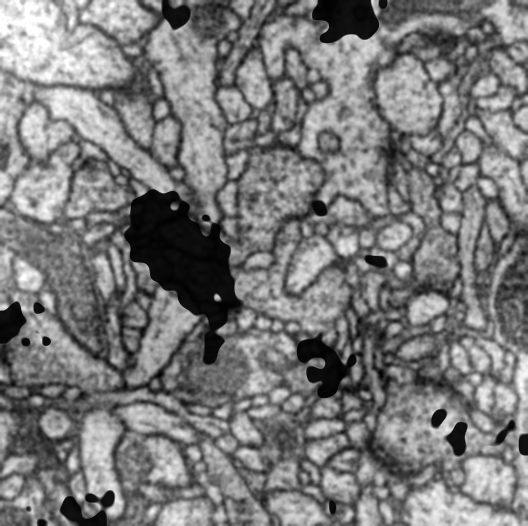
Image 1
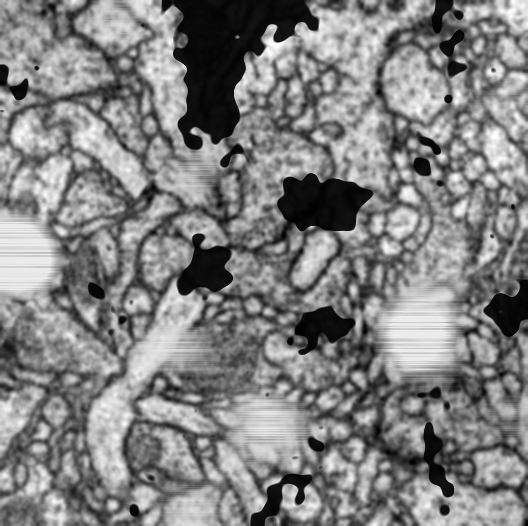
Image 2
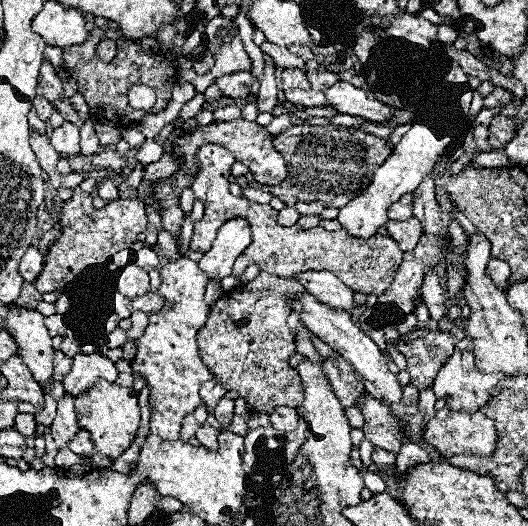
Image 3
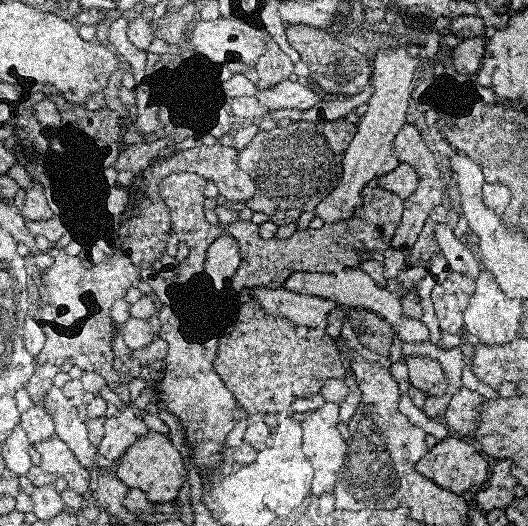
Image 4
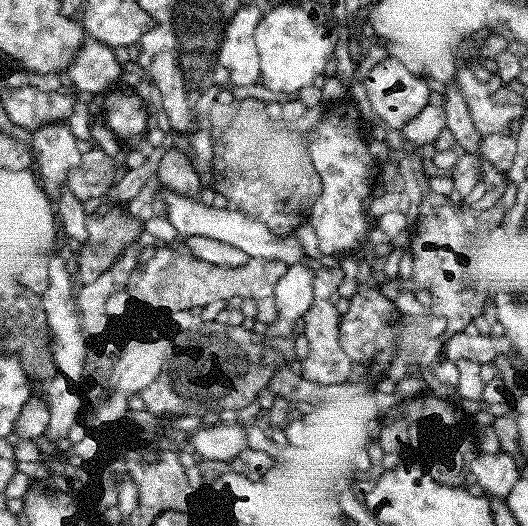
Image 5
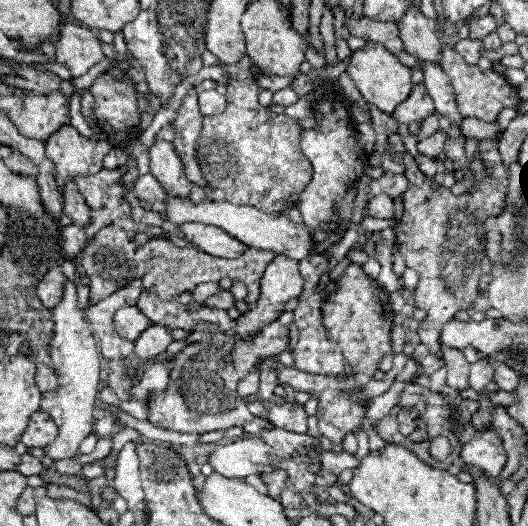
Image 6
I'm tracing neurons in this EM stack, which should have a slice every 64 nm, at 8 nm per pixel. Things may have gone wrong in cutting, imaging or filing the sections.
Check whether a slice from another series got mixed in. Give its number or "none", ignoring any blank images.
none

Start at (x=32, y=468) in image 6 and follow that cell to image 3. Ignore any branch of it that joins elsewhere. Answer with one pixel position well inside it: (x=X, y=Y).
(x=499, y=97)

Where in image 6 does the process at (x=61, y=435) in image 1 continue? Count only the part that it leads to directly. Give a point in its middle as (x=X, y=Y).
(x=41, y=430)

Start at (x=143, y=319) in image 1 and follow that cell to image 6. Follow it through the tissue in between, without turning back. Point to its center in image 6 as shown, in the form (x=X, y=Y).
(x=129, y=321)

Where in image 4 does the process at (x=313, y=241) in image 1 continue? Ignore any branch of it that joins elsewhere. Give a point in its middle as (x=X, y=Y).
(x=223, y=258)

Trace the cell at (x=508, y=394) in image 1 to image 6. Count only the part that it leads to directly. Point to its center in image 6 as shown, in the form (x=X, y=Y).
(x=481, y=374)

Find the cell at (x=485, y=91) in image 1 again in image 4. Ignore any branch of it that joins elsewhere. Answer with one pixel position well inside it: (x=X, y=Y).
(x=70, y=499)

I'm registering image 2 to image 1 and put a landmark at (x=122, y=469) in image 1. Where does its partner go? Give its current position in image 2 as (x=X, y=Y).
(x=130, y=459)

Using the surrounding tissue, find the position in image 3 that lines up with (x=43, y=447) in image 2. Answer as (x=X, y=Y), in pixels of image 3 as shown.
(x=512, y=95)

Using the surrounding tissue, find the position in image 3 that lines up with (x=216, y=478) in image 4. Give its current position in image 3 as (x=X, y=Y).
(x=171, y=444)

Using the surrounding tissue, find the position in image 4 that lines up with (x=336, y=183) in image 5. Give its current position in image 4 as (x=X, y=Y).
(x=200, y=369)

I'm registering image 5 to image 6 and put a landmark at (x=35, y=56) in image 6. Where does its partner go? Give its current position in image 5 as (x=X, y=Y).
(x=46, y=70)

